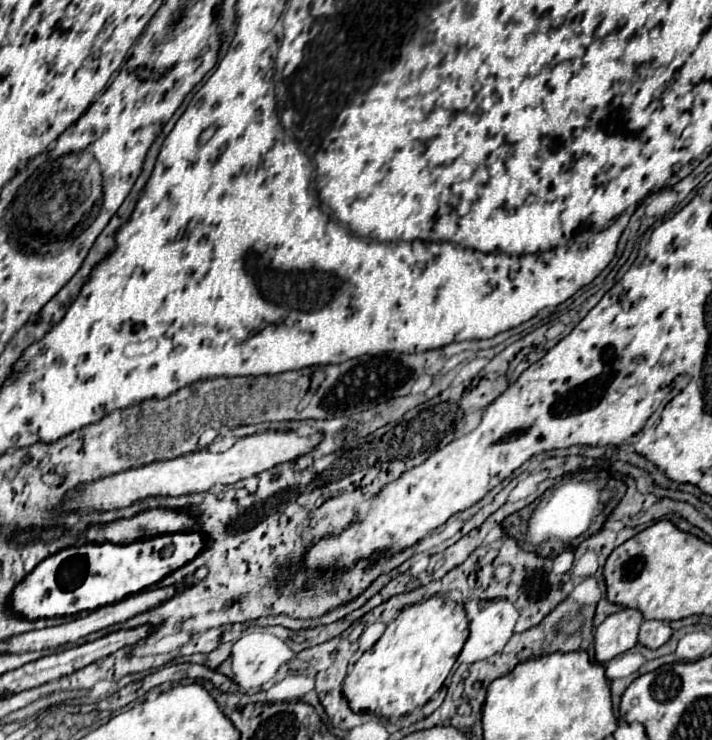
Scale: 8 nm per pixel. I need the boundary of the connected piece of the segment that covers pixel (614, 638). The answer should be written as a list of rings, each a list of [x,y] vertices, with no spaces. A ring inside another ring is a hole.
[[[621,609],[609,615],[595,631],[595,659],[607,663],[635,647],[641,623],[643,615],[637,609]]]

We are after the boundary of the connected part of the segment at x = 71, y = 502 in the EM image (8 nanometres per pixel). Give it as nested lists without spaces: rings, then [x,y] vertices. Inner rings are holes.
[[[263,431],[249,437],[241,437],[231,449],[223,453],[195,451],[177,459],[157,461],[143,465],[139,469],[129,469],[123,473],[115,473],[107,479],[93,481],[89,485],[81,485],[69,493],[63,511],[73,509],[117,509],[127,507],[139,499],[149,495],[189,495],[209,491],[215,485],[231,485],[241,479],[259,475],[277,465],[295,461],[307,453],[311,453],[323,441],[323,433],[317,431],[313,435],[299,435],[295,431]]]

